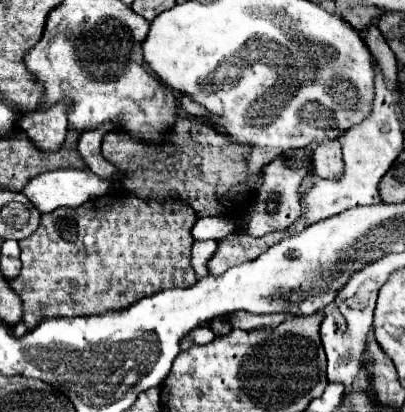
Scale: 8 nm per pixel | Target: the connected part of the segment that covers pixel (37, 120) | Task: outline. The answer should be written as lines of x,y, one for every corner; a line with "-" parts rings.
55,104
45,112
27,112
21,116
19,126
39,150
57,152
67,136
65,104

